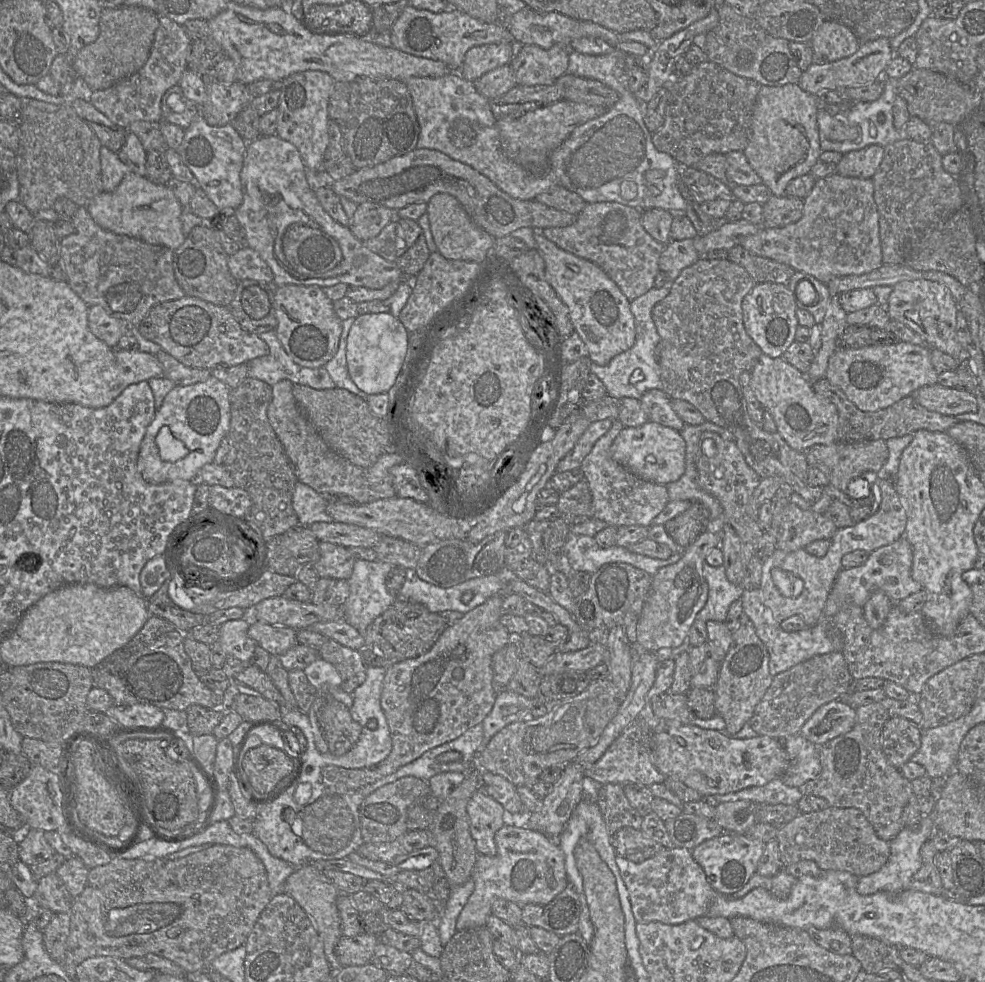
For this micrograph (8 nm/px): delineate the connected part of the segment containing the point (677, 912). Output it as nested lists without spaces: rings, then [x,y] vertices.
[[[687,848],[665,849],[641,863],[616,857],[621,876],[629,891],[637,923],[661,922],[677,925],[704,916],[718,892],[709,883],[704,869]]]

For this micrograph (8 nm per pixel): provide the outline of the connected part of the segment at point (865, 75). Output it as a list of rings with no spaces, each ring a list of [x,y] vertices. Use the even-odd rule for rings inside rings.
[[[881,37],[873,41],[861,43],[861,46],[853,55],[824,64],[812,63],[802,73],[798,82],[800,88],[814,96],[821,92],[827,92],[838,88],[857,88],[880,80],[893,58],[890,39]]]

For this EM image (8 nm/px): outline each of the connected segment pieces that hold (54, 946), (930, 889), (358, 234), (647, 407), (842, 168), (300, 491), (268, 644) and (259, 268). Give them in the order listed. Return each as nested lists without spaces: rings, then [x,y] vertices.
[[[57,913],[43,930],[44,947],[57,963],[66,957],[66,942],[70,932],[70,913]]]
[[[931,838],[924,842],[920,850],[921,868],[913,876],[907,890],[921,891],[934,895],[942,894],[942,880],[935,863],[937,853],[938,851],[935,849]]]
[[[372,202],[361,203],[350,221],[351,232],[360,241],[374,238],[395,218],[395,212]]]
[[[651,389],[640,398],[642,408],[650,421],[657,422],[677,431],[682,430],[685,423],[671,406],[671,398],[661,389]]]
[[[872,144],[845,153],[837,164],[837,172],[845,177],[872,178],[884,156],[884,147]]]
[[[297,482],[294,487],[292,506],[298,516],[299,524],[310,526],[315,522],[333,522],[327,513],[327,496],[317,493],[308,485]]]
[[[251,619],[248,635],[273,656],[280,656],[298,644],[295,629]]]
[[[242,245],[228,257],[231,275],[238,281],[251,279],[265,283],[273,282],[273,272],[260,255],[250,247]]]

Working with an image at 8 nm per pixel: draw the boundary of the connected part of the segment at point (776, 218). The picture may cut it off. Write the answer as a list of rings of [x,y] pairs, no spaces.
[[[772,195],[763,204],[764,228],[784,227],[797,222],[803,215],[804,200],[791,196]]]

